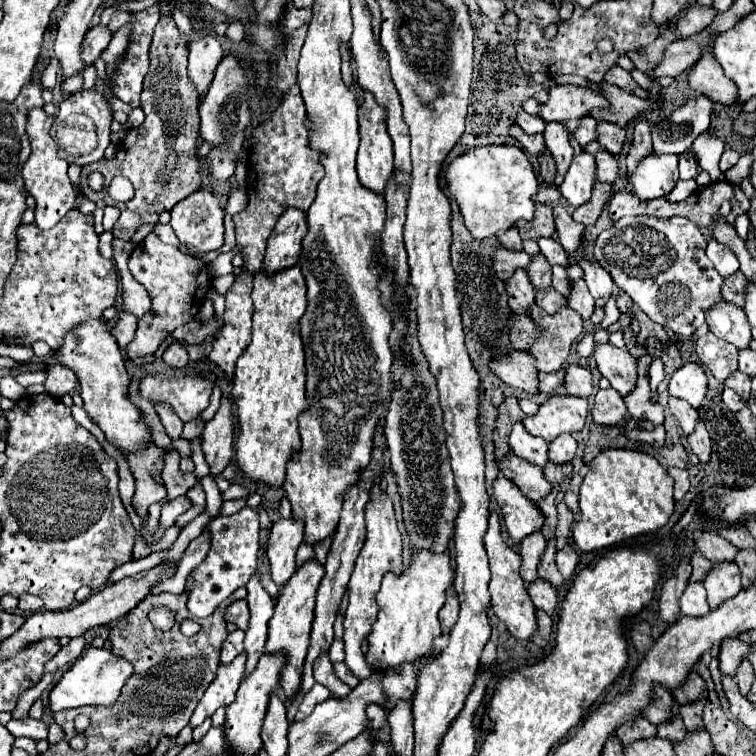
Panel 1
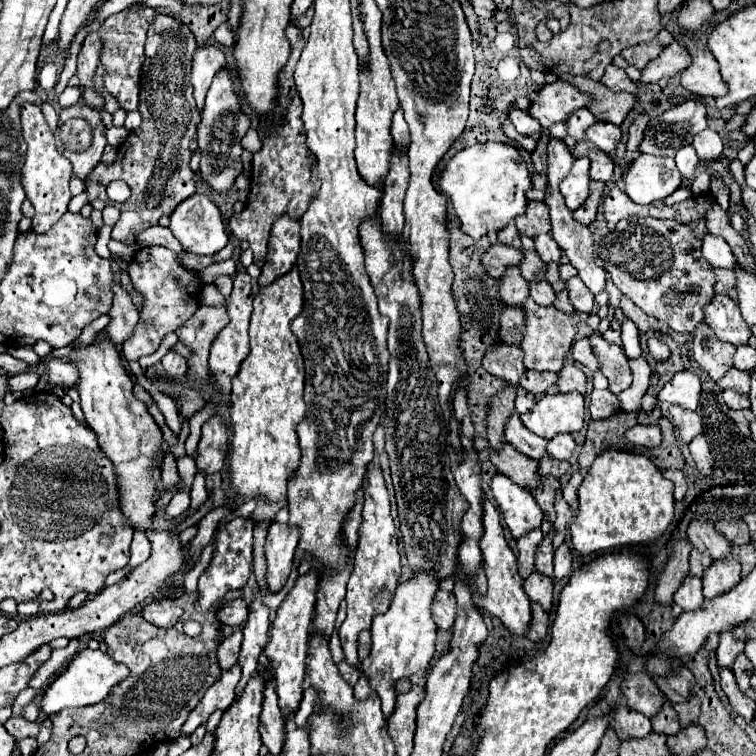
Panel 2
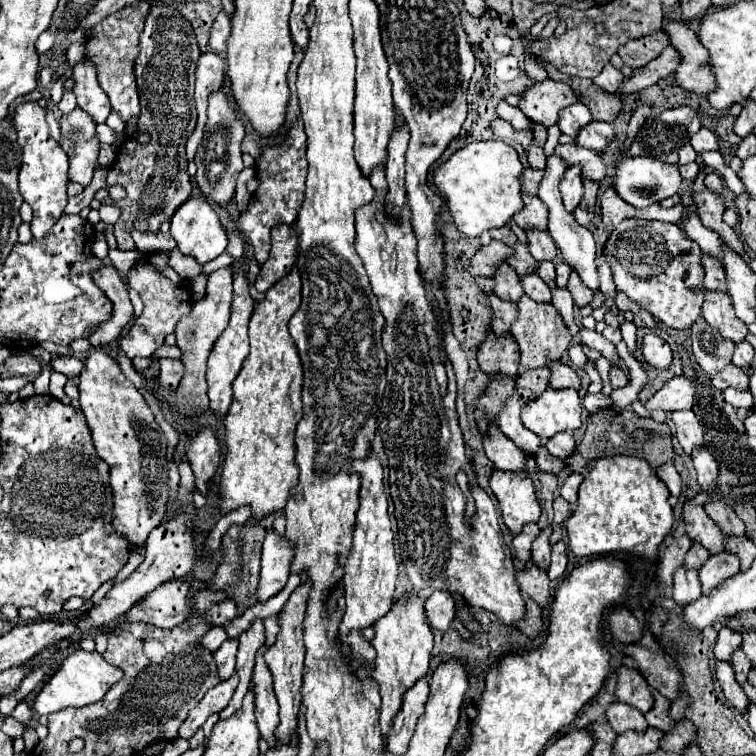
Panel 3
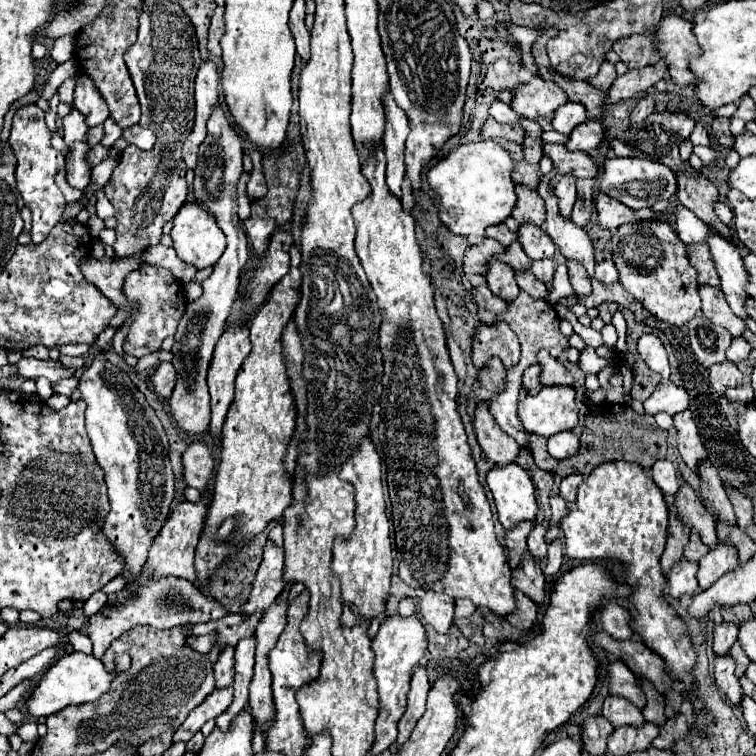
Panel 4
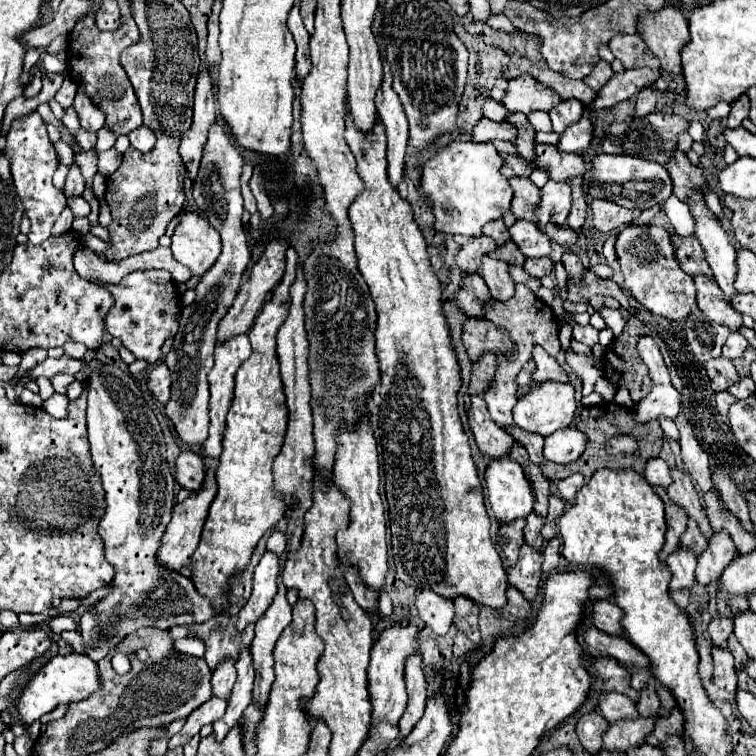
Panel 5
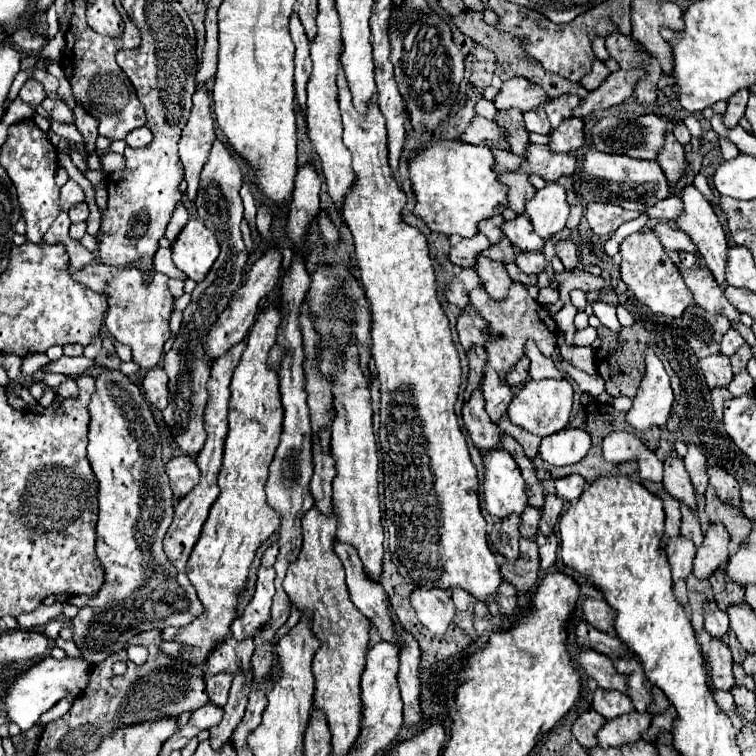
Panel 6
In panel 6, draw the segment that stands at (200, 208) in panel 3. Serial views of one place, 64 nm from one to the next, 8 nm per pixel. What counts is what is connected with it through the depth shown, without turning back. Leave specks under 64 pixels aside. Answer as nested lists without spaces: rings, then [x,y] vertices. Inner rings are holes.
[[[196,218],[188,220],[188,224],[172,244],[174,264],[196,282],[200,282],[208,274],[214,260],[218,258],[218,252],[220,246],[214,232]]]

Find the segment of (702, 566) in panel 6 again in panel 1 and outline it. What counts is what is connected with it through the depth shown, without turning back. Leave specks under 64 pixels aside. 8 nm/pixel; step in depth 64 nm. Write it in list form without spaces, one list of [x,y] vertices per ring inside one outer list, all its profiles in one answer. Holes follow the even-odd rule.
[[[734,562],[714,566],[702,584],[708,592],[710,608],[718,608],[722,602],[734,598],[742,590],[740,572]]]

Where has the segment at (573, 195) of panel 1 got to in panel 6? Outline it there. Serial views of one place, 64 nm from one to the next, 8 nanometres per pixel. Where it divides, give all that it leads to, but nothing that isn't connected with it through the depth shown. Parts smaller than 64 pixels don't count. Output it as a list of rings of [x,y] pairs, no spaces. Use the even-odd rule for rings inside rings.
[[[556,182],[546,184],[542,190],[536,192],[534,200],[526,202],[526,214],[530,216],[534,230],[542,238],[564,230],[568,210],[570,206],[566,202],[566,190]]]

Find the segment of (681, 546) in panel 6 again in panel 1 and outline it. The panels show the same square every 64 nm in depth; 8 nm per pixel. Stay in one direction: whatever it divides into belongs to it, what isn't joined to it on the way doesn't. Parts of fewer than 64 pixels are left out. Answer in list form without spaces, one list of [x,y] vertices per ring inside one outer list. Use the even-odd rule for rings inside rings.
[[[690,582],[686,592],[680,598],[680,610],[684,616],[700,618],[710,614],[710,606],[706,602],[706,590],[700,582]]]

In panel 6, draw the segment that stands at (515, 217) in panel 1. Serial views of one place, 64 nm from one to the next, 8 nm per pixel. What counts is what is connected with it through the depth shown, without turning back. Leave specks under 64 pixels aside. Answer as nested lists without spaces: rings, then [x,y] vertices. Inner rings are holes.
[[[432,140],[422,154],[410,158],[410,180],[416,196],[414,214],[418,214],[432,232],[440,232],[446,236],[458,234],[462,238],[478,234],[478,224],[482,220],[502,214],[504,208],[508,208],[508,188],[498,180],[498,174],[494,172],[494,162],[494,154],[486,144],[474,146],[460,140]]]

